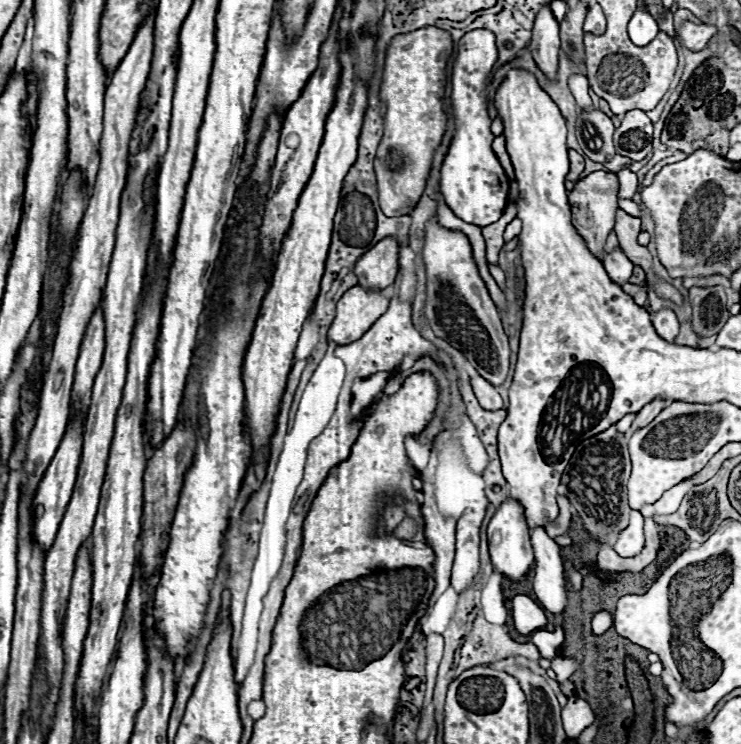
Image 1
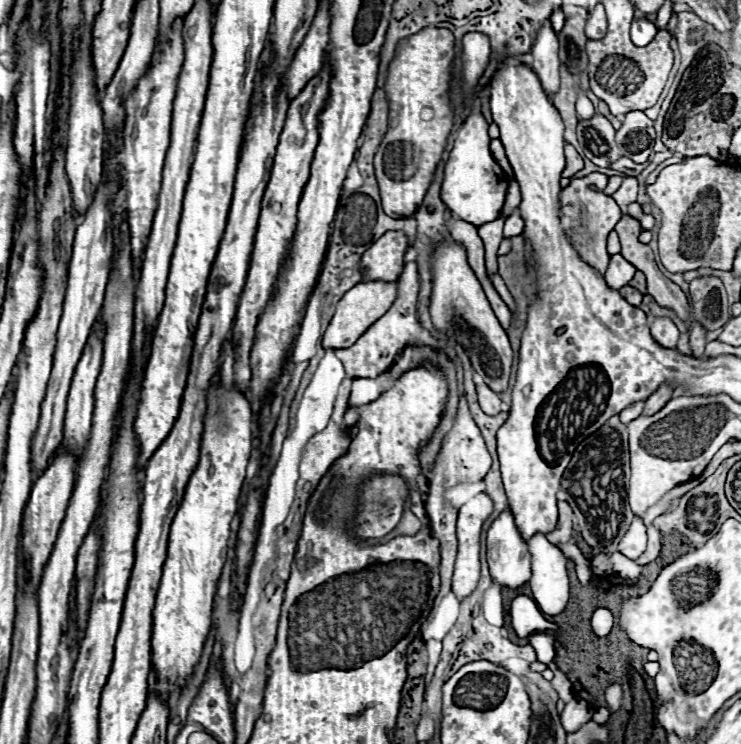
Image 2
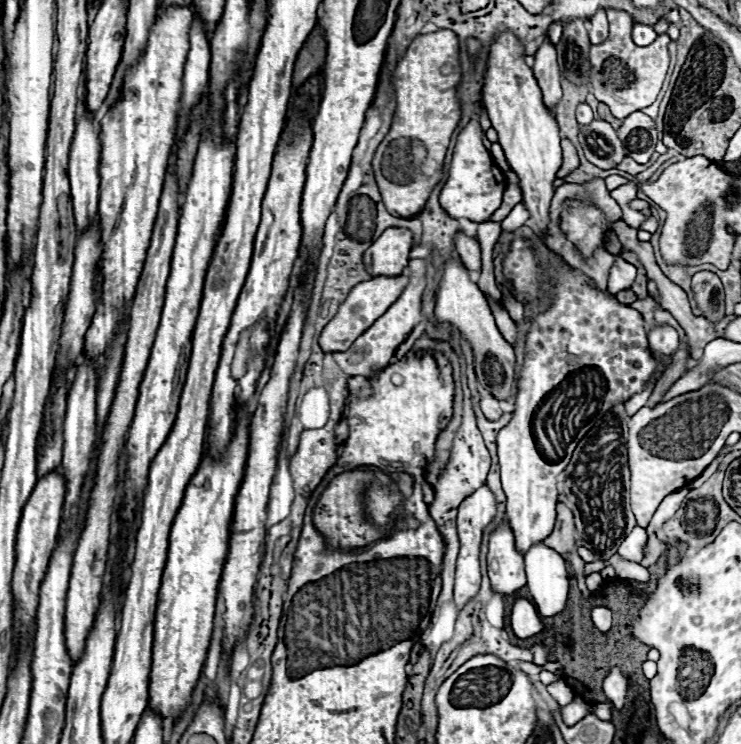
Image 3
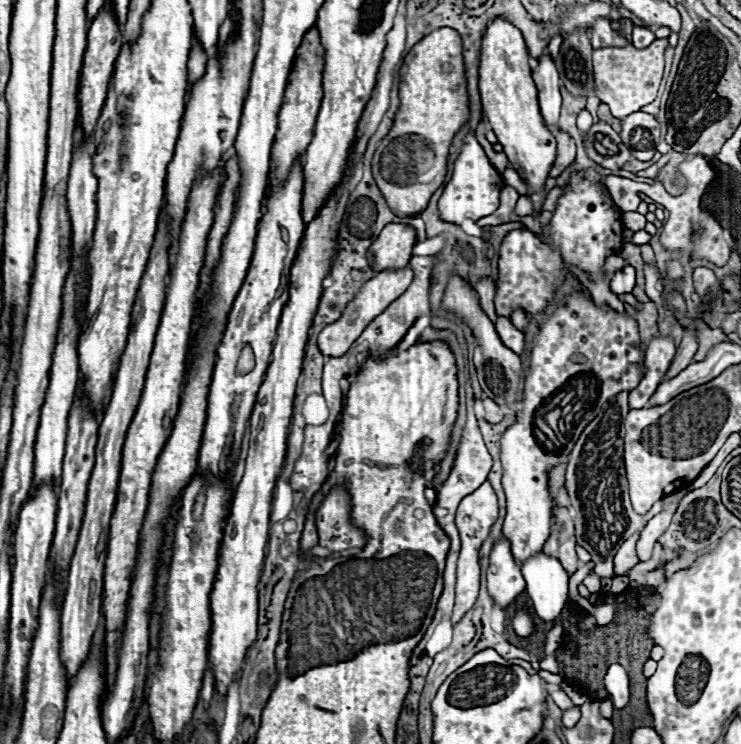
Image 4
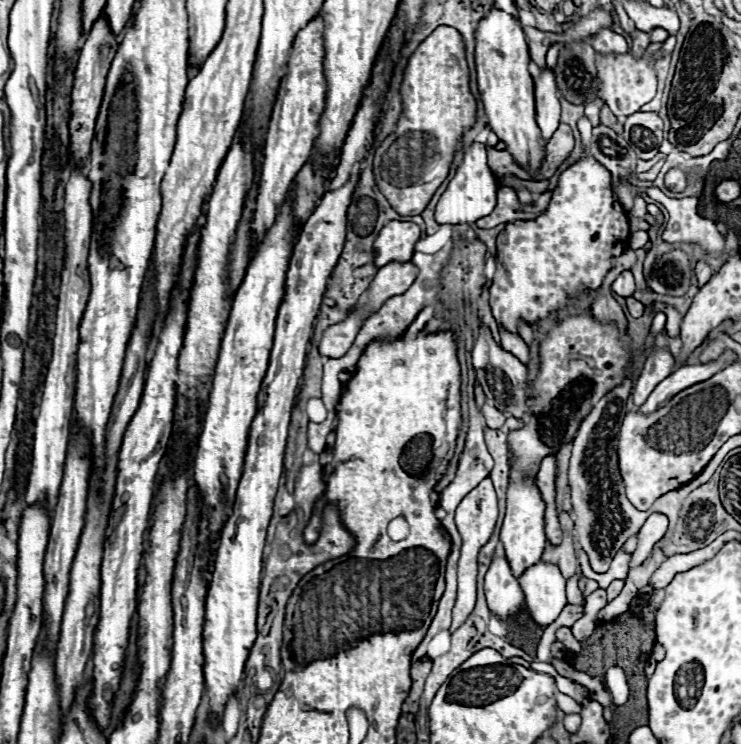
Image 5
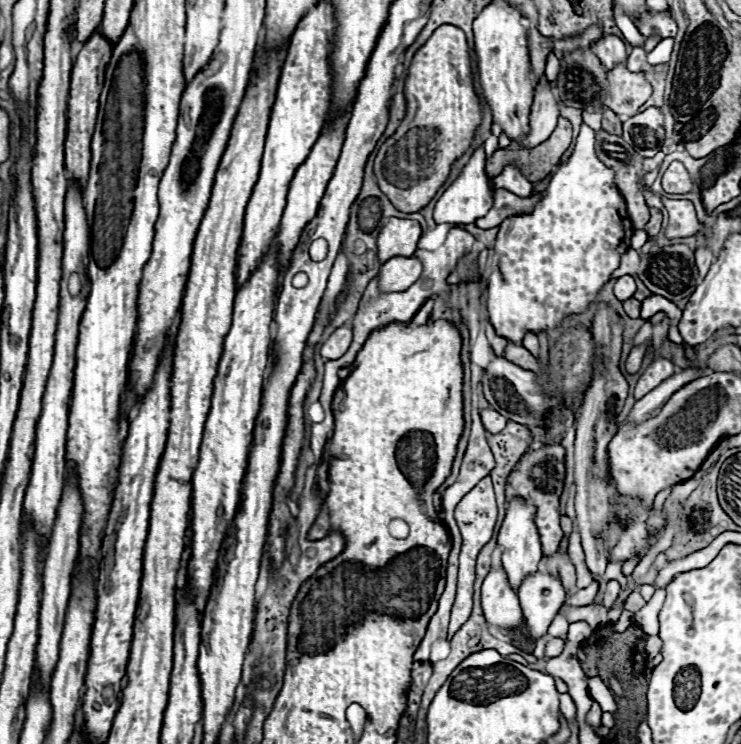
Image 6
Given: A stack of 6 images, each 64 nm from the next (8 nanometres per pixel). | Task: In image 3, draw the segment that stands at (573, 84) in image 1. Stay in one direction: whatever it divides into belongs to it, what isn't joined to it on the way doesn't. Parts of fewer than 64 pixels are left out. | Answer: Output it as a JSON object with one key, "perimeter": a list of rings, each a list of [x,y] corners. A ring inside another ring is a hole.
{"perimeter":[[[586,102],[578,104],[578,108],[576,108],[576,118],[578,118],[578,124],[590,124],[590,122],[594,120],[592,108],[590,108]]]}

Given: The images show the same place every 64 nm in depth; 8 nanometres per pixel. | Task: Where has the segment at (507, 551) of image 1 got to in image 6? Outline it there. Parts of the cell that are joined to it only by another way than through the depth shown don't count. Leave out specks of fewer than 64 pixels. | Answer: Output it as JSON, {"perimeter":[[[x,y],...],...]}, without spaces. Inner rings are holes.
{"perimeter":[[[502,566],[488,572],[482,584],[482,608],[488,624],[498,628],[516,628],[522,622],[522,608],[518,594],[508,584],[508,576]]]}

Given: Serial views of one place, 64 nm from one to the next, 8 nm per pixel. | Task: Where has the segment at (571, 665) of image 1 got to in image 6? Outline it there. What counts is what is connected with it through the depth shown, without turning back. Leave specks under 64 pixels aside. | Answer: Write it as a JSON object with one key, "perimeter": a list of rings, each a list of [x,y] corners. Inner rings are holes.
{"perimeter":[[[568,693],[560,694],[559,696],[559,709],[566,720],[572,720],[576,716],[576,706]]]}

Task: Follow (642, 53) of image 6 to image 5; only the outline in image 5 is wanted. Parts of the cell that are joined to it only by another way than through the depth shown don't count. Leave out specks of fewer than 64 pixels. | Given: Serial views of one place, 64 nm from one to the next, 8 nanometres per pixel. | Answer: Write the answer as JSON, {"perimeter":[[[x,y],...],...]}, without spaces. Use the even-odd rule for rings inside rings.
{"perimeter":[[[634,30],[632,40],[634,40],[632,52],[634,52],[636,56],[642,56],[644,50],[646,50],[646,46],[650,44],[650,34],[648,34],[648,32],[642,32],[642,30]]]}

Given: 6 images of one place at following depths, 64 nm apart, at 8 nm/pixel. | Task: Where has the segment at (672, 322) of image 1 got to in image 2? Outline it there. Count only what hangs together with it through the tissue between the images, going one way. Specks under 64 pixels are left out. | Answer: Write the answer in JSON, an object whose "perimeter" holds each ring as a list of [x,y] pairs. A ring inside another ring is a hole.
{"perimeter":[[[658,316],[658,318],[652,318],[652,326],[650,326],[650,332],[654,336],[654,340],[658,344],[662,344],[664,348],[676,348],[676,342],[678,342],[678,328],[676,324],[668,318],[668,316]]]}

